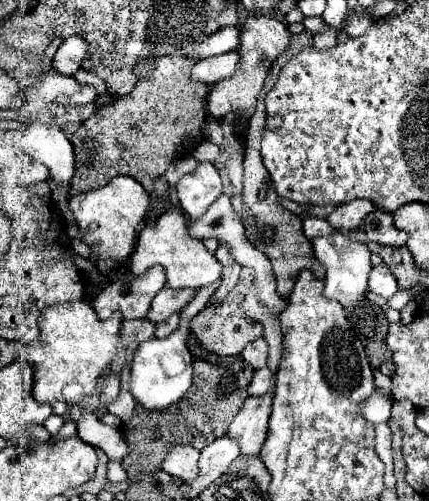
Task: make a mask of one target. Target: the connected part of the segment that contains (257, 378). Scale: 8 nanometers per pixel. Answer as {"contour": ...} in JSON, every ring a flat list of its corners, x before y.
{"contour":[[267,367,265,369,257,369,247,393,251,397,263,397,271,389,271,385,273,385,273,375,269,373,269,369]]}

